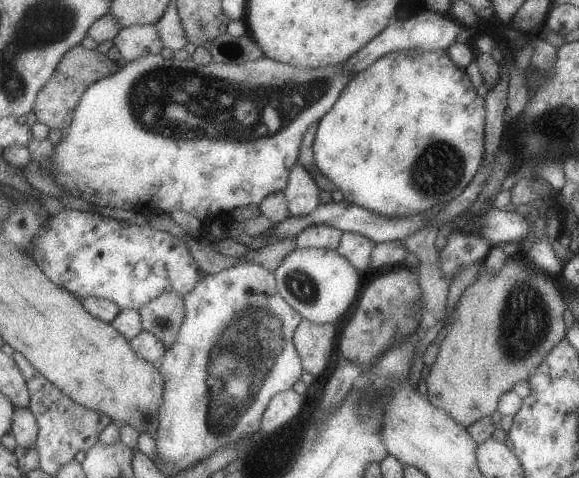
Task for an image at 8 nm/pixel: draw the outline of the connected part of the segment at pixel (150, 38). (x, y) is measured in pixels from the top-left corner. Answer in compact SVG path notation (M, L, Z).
M136 24L123 27L115 38L114 45L127 62L132 62L140 56L166 52L155 24Z

